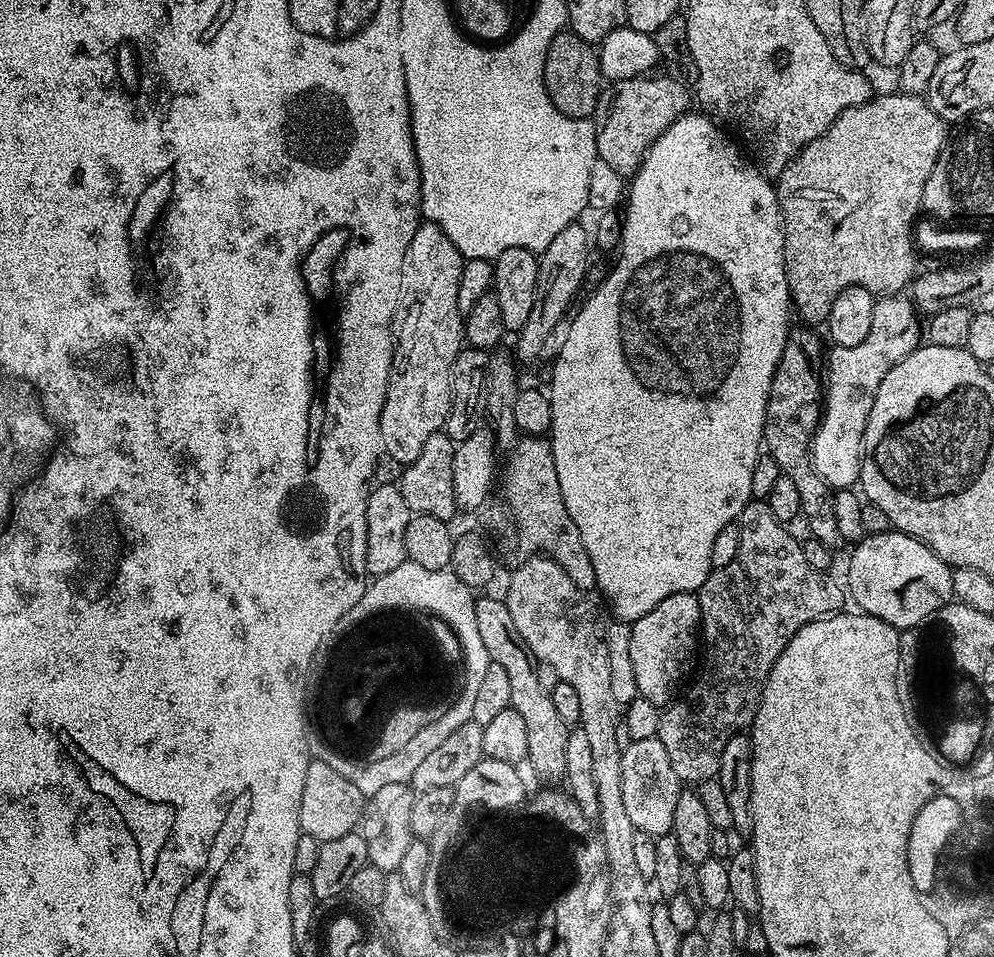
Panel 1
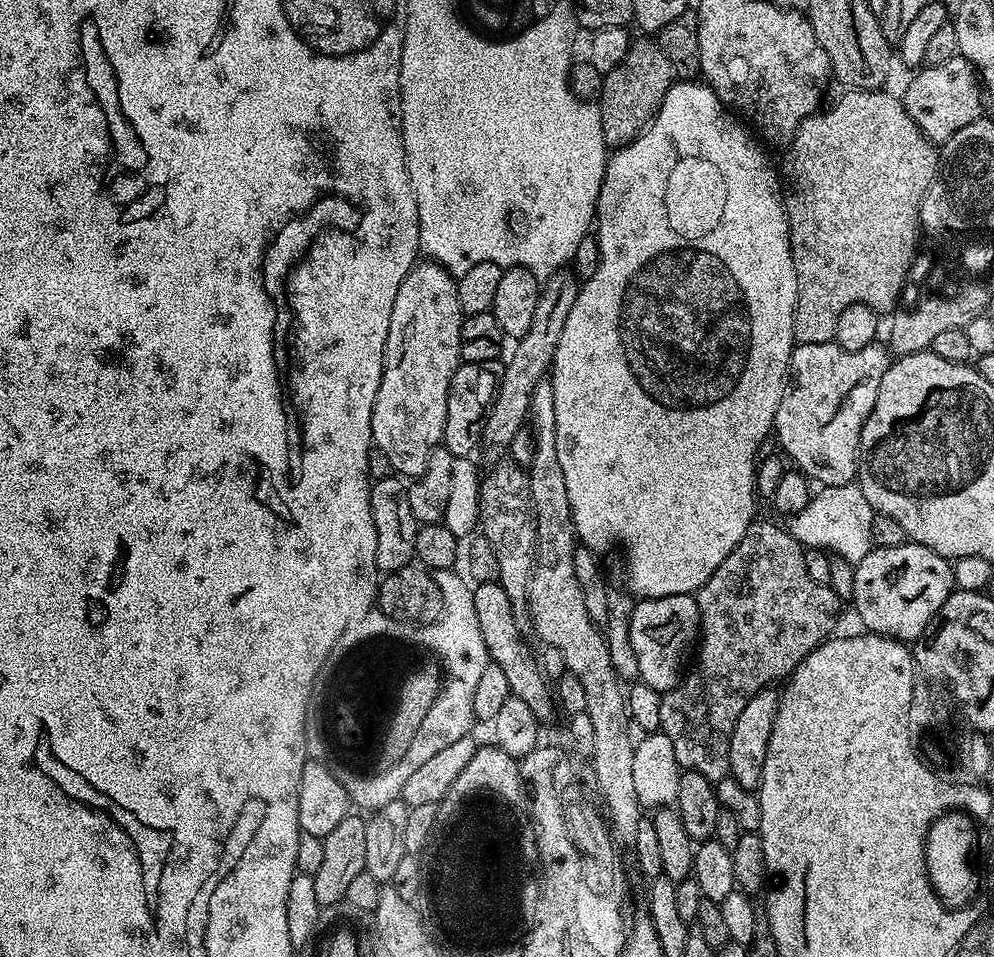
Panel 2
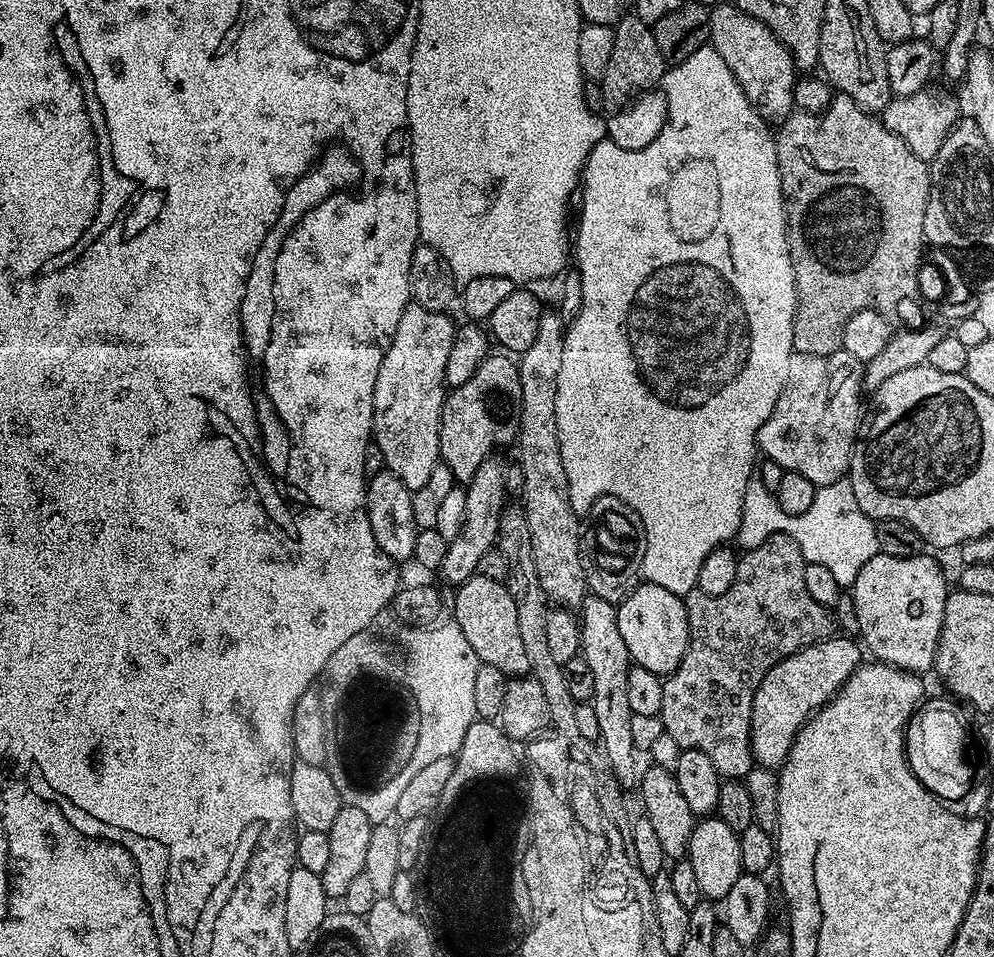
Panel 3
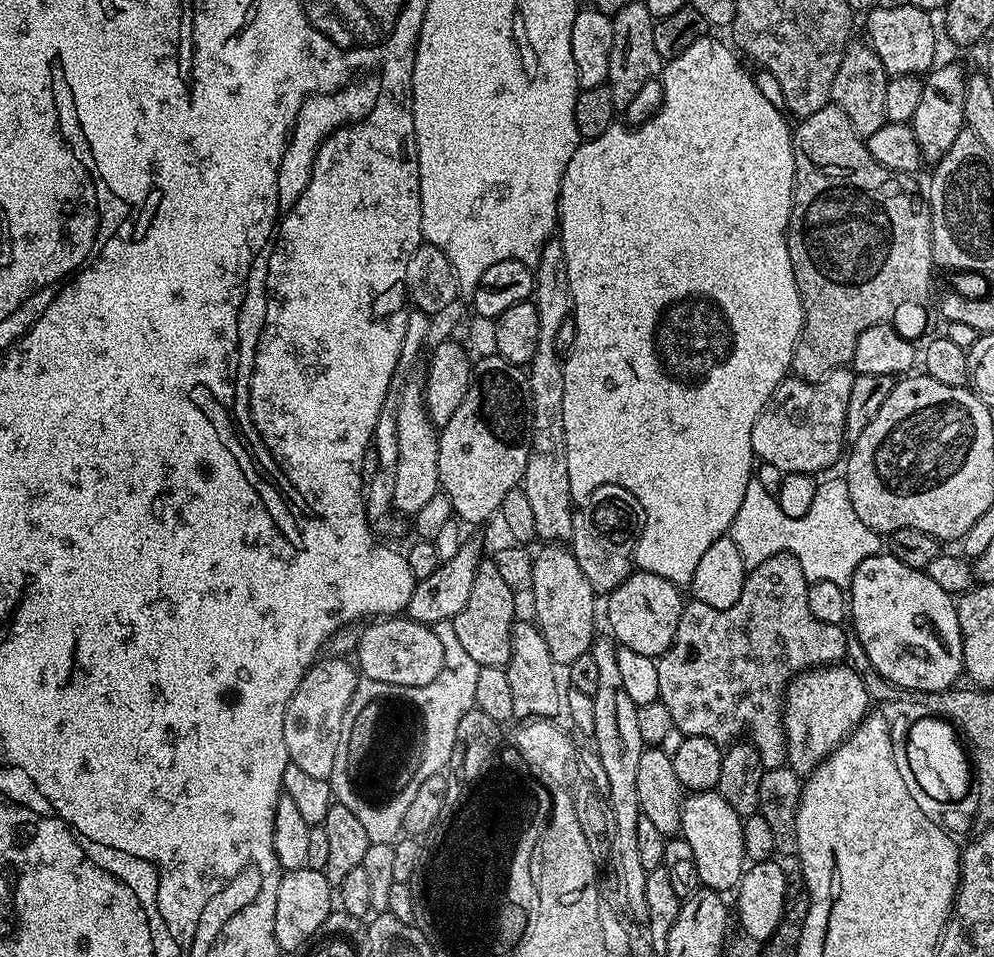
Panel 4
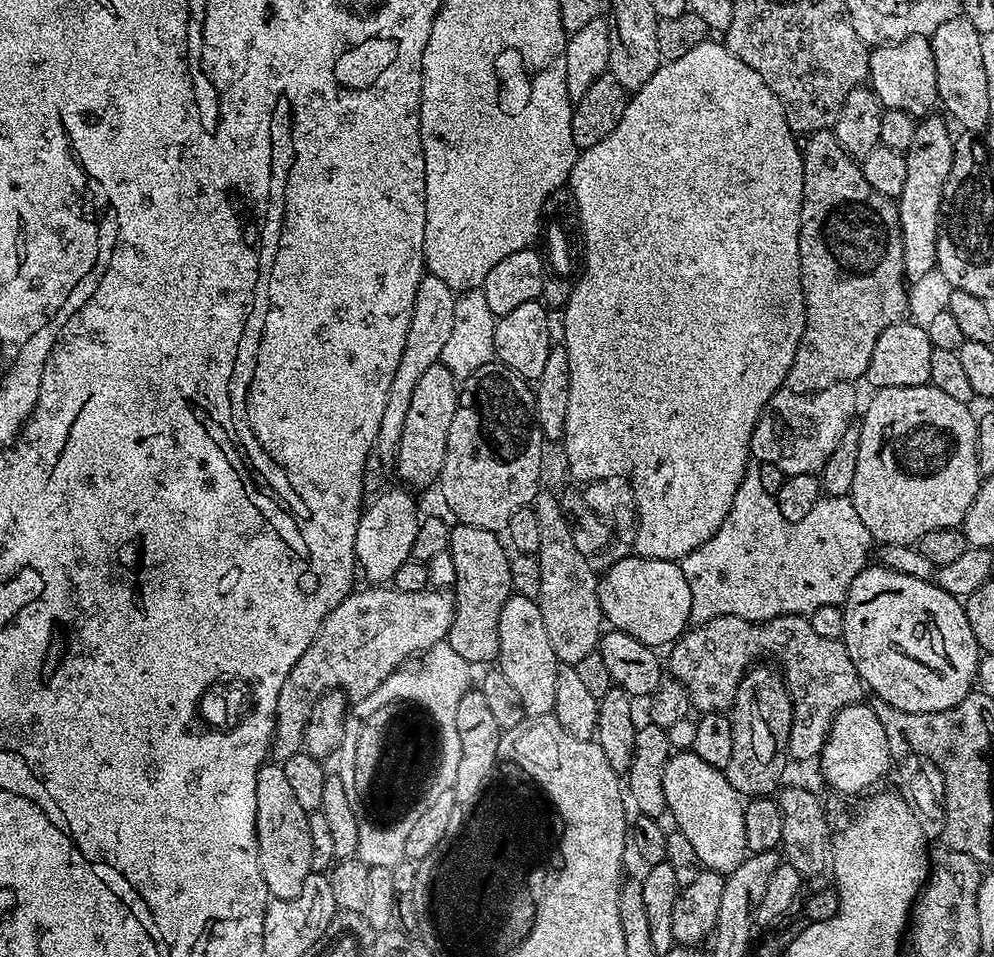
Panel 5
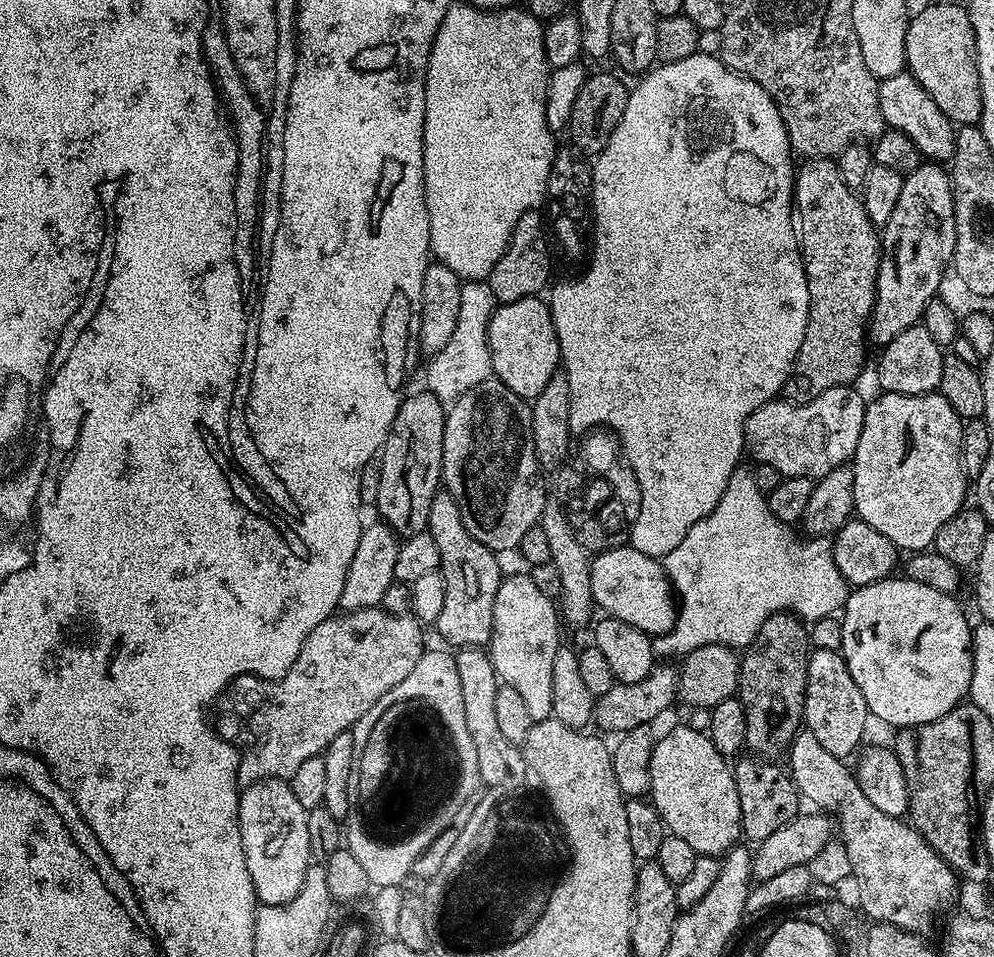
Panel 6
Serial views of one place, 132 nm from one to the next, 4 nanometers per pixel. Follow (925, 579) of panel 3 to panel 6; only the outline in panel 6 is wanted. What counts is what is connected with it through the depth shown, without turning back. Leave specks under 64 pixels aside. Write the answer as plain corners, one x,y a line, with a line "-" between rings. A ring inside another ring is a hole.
889,578
879,580
870,585
862,585
853,587
848,594
848,601
845,602
842,609
842,646
840,652
844,657
846,666
850,670
850,678
854,678
854,682
858,682
858,690
862,690
862,698
866,698
866,706
869,713
873,717
876,716
884,724
889,724
892,730
901,728
918,728
930,722
934,722
938,718
942,718
946,714
950,714
955,708
969,695
971,686
971,670
972,670
972,633
973,625
968,624
968,620
964,617
964,612
960,609
960,604
956,601
955,595
943,592
942,590
933,590
930,586
922,586
922,582
914,582
907,578

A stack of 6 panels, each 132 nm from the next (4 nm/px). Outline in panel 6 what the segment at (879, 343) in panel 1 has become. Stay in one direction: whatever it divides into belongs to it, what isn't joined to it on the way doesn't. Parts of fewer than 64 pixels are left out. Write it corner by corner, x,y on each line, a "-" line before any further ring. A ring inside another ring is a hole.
852,386
831,388
805,404
793,404
783,398
763,404
746,418
744,447
747,455
752,455
753,461
774,466
781,477
819,478
847,465
856,454
866,407
866,400
854,389

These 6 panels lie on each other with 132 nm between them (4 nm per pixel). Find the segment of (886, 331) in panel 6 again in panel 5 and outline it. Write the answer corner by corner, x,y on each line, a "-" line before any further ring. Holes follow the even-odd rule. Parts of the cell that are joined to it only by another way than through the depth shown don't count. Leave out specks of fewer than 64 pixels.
929,114
917,123
914,142
910,142
907,152
904,153
906,182
896,205
900,215
904,275
912,282
936,268
942,194
946,178
950,174
950,166
954,162
954,132
948,129
949,121
943,115
936,115

